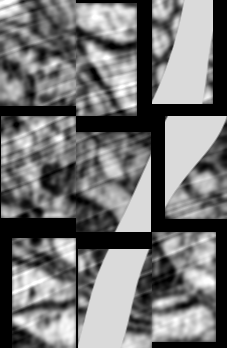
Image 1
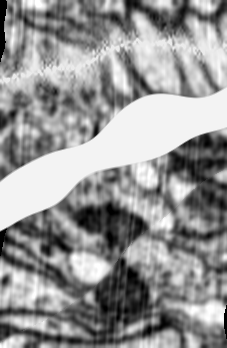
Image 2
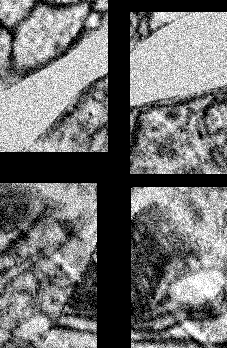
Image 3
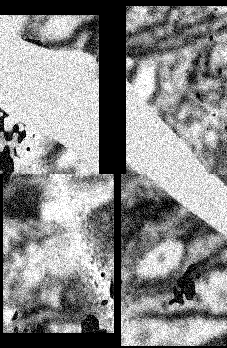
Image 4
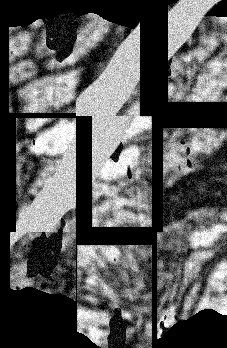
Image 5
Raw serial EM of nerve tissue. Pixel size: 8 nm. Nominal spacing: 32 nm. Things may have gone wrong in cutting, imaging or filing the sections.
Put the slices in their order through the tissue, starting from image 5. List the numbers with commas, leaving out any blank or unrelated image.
5, 4, 2, 1, 3

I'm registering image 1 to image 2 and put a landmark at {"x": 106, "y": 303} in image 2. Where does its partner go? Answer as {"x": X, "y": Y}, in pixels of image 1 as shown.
{"x": 143, "y": 294}

